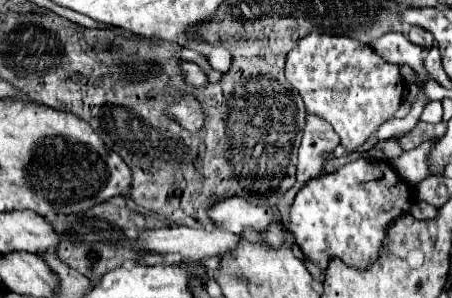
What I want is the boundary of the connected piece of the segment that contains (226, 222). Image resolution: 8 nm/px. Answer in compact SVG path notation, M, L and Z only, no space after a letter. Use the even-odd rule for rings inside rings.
M231 197L221 203L215 203L209 209L209 217L227 231L239 235L247 227L255 231L265 229L273 219L273 209L251 205L243 197Z

